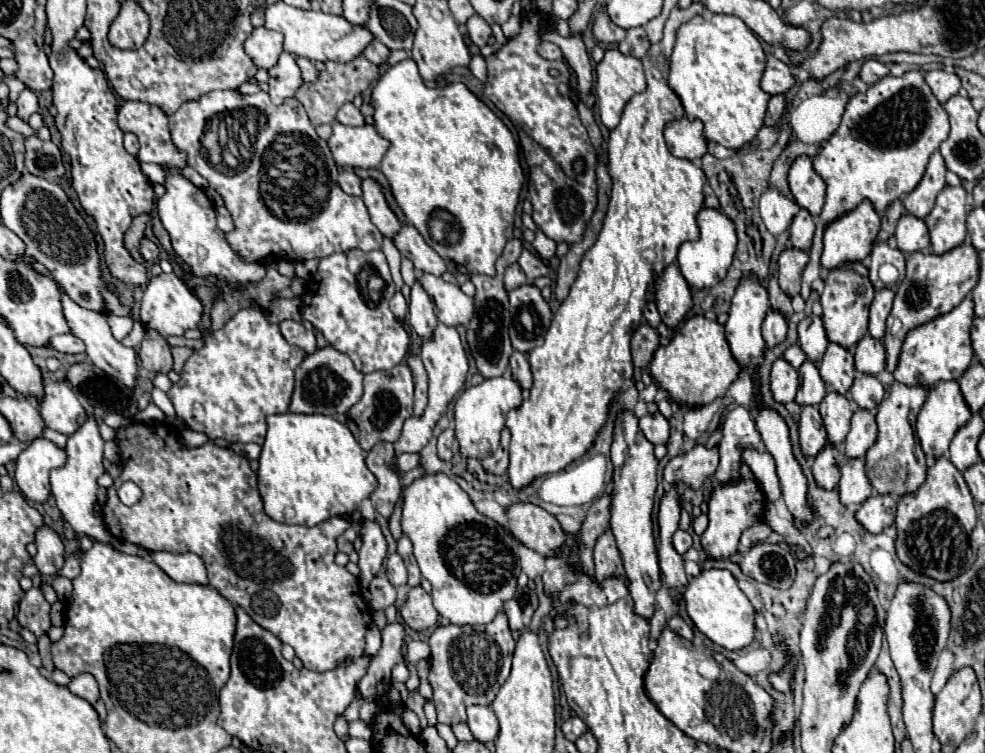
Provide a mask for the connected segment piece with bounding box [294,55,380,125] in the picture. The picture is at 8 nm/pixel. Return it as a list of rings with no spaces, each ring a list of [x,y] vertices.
[[[358,55],[356,61],[348,61],[348,63],[336,63],[336,61],[326,61],[326,69],[318,75],[318,79],[314,83],[302,83],[298,87],[298,91],[294,93],[294,97],[304,105],[308,119],[312,121],[312,125],[322,125],[322,123],[334,123],[334,115],[336,111],[352,101],[356,95],[364,93],[366,89],[372,87],[372,83],[380,77],[380,71],[374,63],[370,63],[368,59],[364,59],[364,55]]]

